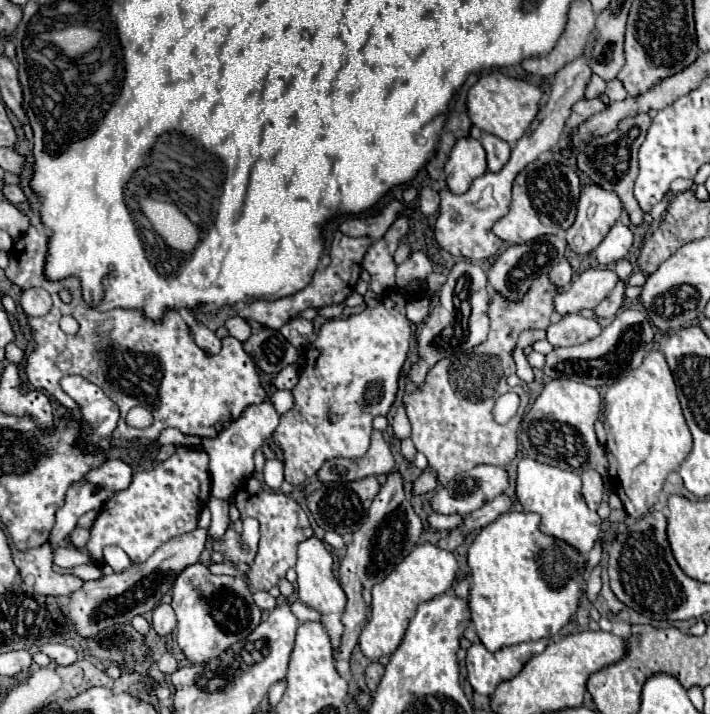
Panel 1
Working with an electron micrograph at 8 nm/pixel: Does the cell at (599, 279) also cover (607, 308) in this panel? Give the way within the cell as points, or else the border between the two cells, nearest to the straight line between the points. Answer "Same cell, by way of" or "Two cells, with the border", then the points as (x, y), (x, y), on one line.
Two cells, with the border (592, 310), (612, 293), (612, 290), (614, 290), (620, 280)

